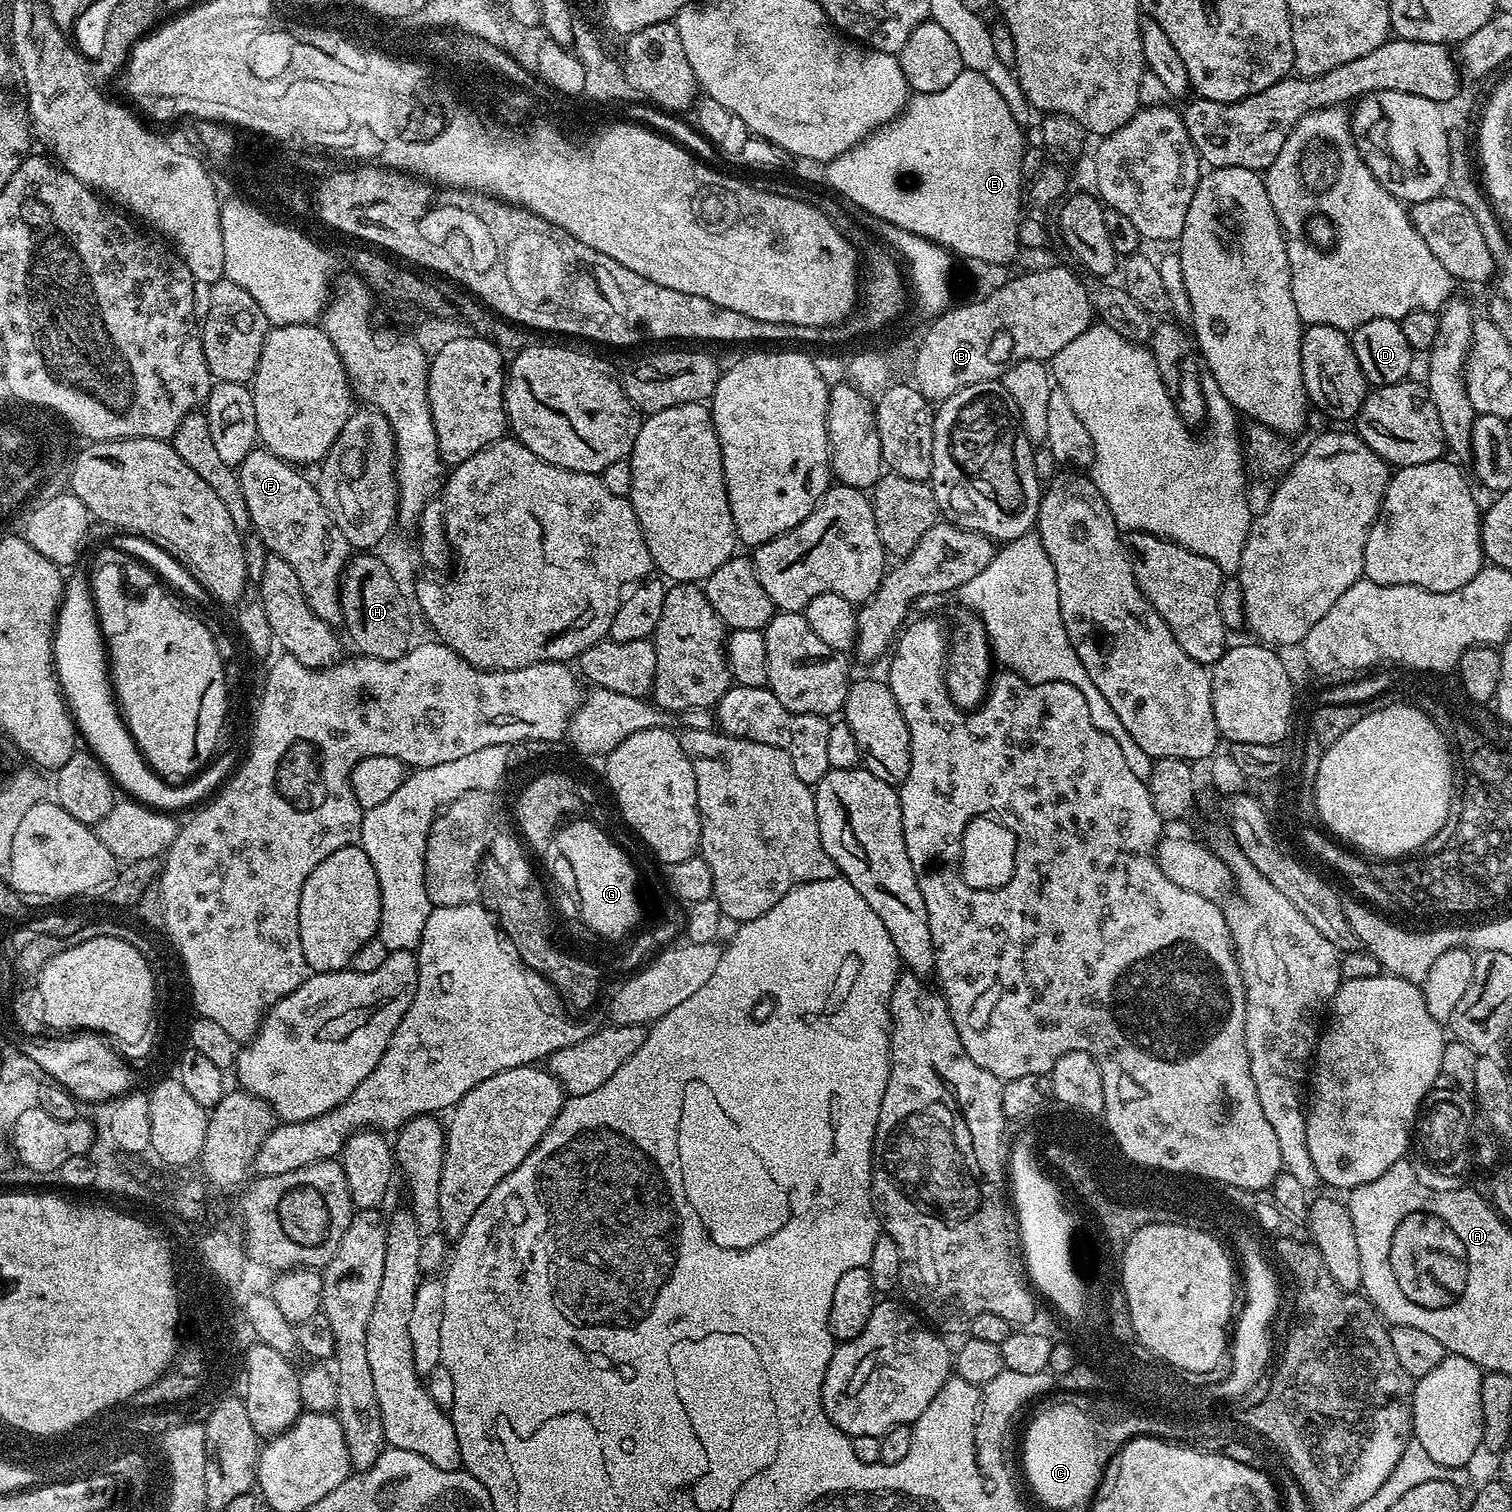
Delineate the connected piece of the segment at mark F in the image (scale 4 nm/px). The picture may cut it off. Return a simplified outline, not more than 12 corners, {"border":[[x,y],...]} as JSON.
{"border":[[265,447],[238,466],[251,527],[310,610],[342,620],[350,546],[315,483]]}

